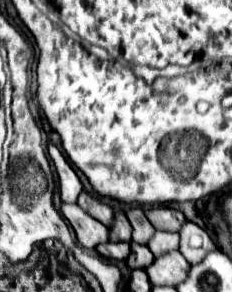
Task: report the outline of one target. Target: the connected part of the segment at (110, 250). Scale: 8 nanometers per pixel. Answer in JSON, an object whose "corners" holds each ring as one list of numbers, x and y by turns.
{"corners":[[107,242,107,244,101,244,97,246,97,252,105,258,111,258,111,260,125,260,129,256,129,244,115,244,115,242]]}

